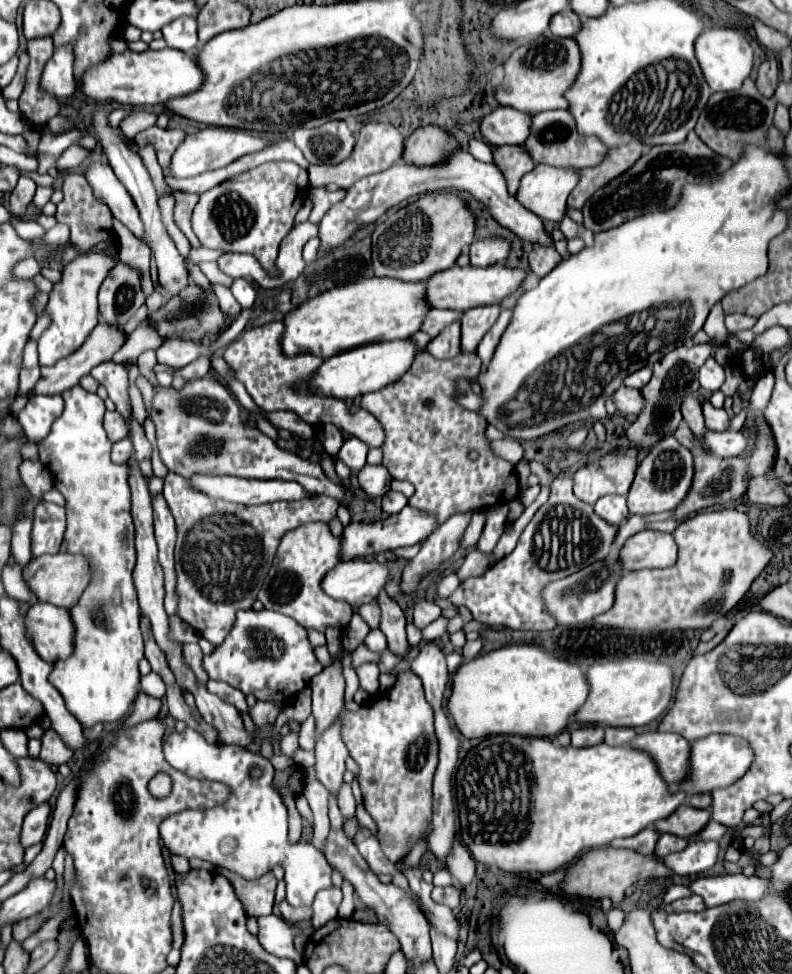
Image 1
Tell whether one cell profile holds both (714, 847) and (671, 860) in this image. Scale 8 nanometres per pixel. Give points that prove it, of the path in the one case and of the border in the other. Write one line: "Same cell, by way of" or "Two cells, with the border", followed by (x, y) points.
Same cell, by way of (696, 867), (673, 861)

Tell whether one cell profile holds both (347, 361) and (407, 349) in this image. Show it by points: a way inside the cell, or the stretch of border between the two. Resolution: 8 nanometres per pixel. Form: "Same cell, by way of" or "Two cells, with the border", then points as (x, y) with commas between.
Same cell, by way of (360, 362)

